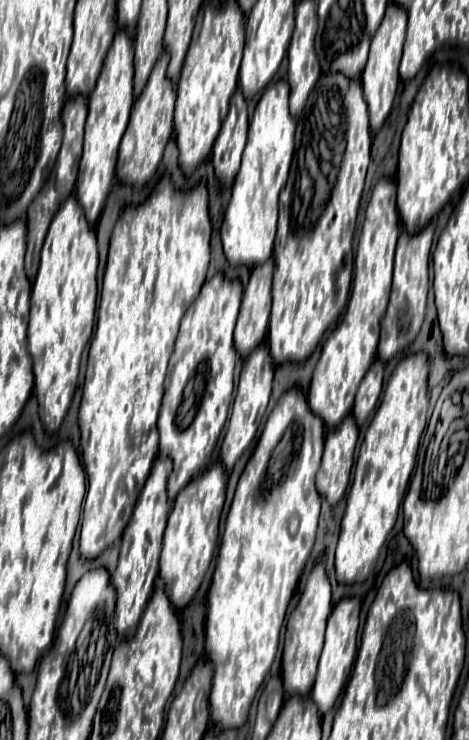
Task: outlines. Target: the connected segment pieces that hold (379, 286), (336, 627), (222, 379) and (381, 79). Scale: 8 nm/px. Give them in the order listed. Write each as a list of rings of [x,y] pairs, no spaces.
[[[381,178],[371,194],[371,200],[365,210],[365,222],[359,236],[359,246],[355,254],[353,266],[353,284],[349,292],[349,304],[345,316],[337,324],[337,328],[327,336],[319,362],[313,370],[311,386],[309,386],[309,408],[323,418],[325,426],[335,428],[341,418],[351,414],[353,398],[369,370],[371,362],[377,356],[379,342],[379,324],[387,308],[389,290],[391,290],[391,270],[393,270],[393,254],[397,242],[397,210],[395,210],[395,182],[391,178]]]
[[[339,600],[327,620],[327,632],[325,632],[325,646],[321,652],[321,660],[319,660],[319,668],[317,668],[317,678],[315,678],[315,686],[311,690],[311,698],[313,702],[319,706],[321,714],[325,714],[337,700],[337,696],[341,694],[349,672],[353,668],[355,662],[355,654],[357,654],[357,630],[359,630],[359,608],[361,608],[361,600]]]
[[[223,274],[213,276],[195,298],[193,306],[181,320],[175,352],[169,362],[165,380],[165,398],[159,412],[159,452],[173,460],[169,478],[169,500],[175,500],[179,490],[197,476],[209,462],[221,428],[227,420],[233,396],[233,372],[237,352],[233,346],[233,328],[239,314],[243,286],[239,278],[225,282]]]
[[[391,2],[387,6],[385,18],[379,26],[379,30],[375,32],[373,40],[371,40],[371,50],[369,50],[369,60],[367,66],[361,74],[361,86],[363,86],[363,94],[365,94],[365,102],[369,106],[369,120],[371,120],[371,128],[373,132],[377,132],[385,118],[391,112],[393,100],[395,100],[395,92],[399,86],[399,60],[401,60],[401,50],[403,50],[403,40],[405,40],[405,28],[407,28],[407,10],[395,2]]]

